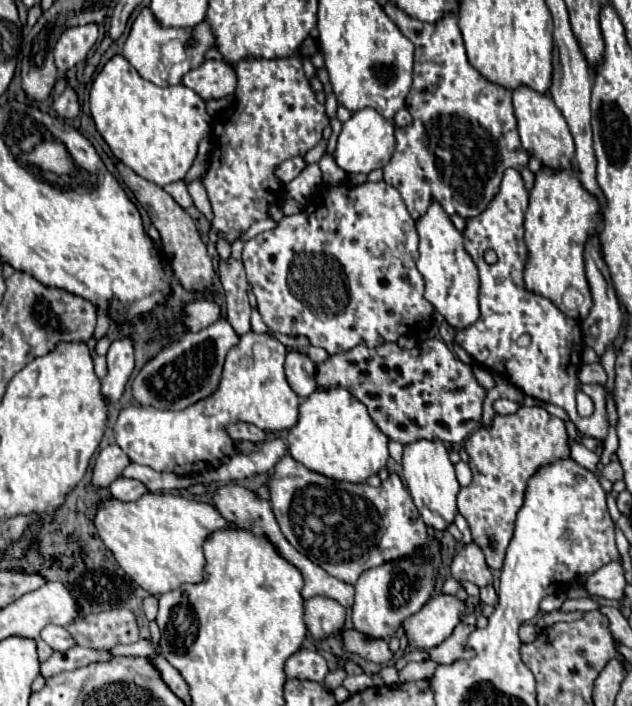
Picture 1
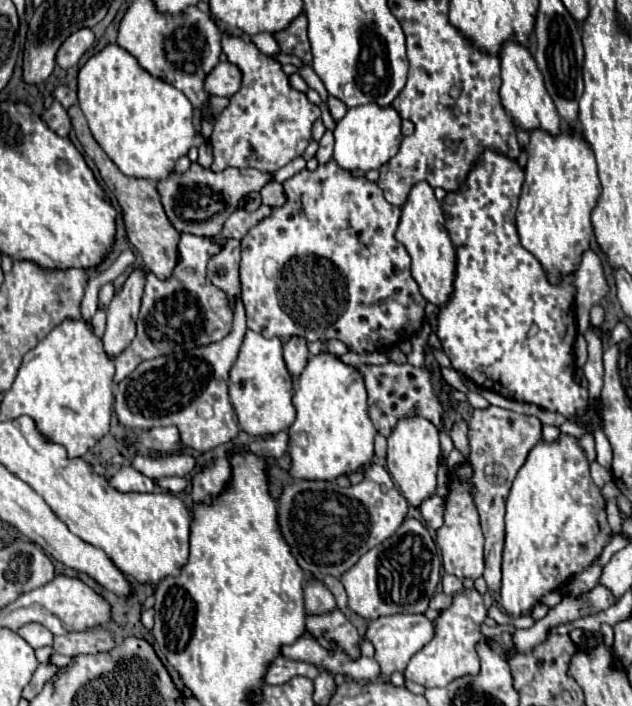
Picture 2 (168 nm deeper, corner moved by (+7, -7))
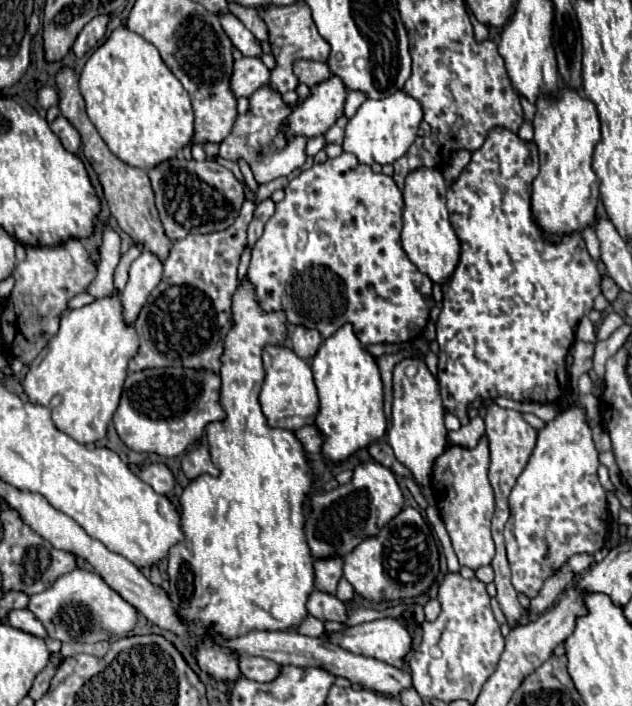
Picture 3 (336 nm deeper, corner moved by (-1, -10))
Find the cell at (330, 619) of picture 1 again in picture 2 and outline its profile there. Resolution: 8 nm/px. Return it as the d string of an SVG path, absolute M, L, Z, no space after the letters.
M312 577L308 579L308 583L304 583L304 601L308 615L320 615L336 609L334 595L322 583L322 577Z

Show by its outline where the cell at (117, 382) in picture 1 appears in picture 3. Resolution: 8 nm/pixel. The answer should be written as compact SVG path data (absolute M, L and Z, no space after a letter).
M142 252L130 266L130 280L120 292L122 302L122 316L128 326L136 322L136 316L140 314L140 308L144 306L144 300L150 296L150 292L156 288L156 284L162 278L162 262L150 254Z

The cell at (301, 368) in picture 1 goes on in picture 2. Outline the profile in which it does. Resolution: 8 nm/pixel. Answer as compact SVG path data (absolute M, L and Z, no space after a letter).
M290 337L284 343L284 361L294 377L294 383L298 381L298 375L302 373L304 365L308 363L308 347L306 347L306 339L304 337Z

